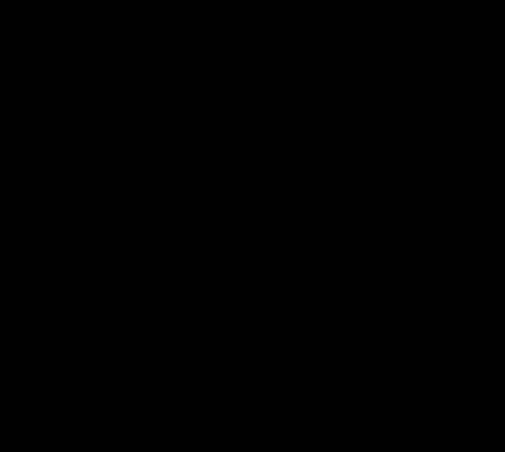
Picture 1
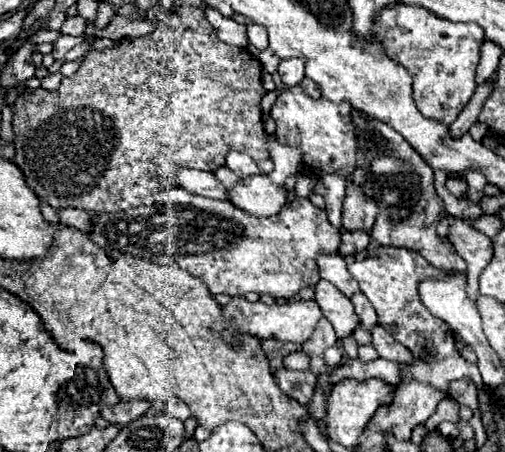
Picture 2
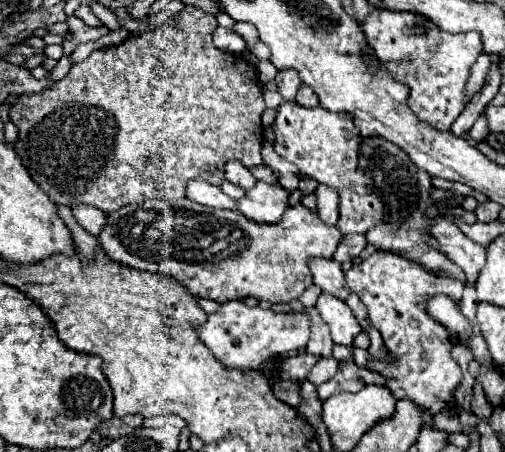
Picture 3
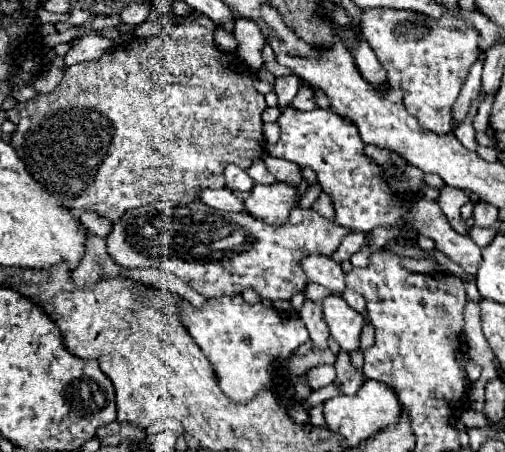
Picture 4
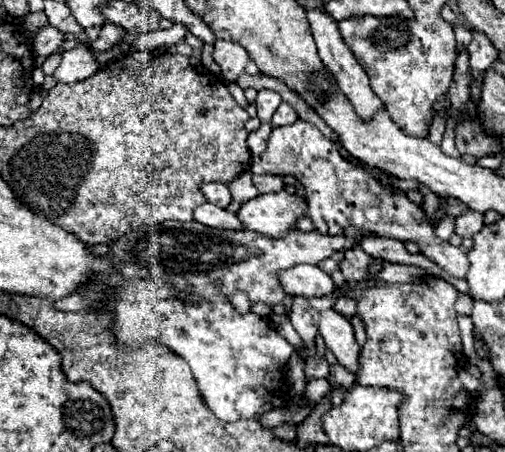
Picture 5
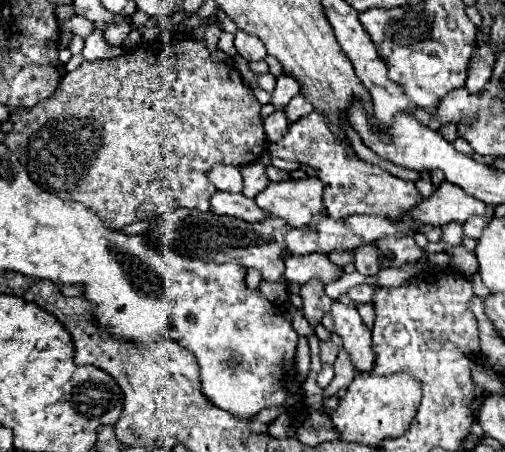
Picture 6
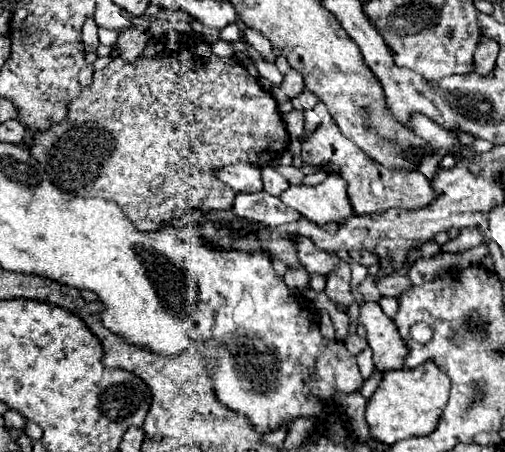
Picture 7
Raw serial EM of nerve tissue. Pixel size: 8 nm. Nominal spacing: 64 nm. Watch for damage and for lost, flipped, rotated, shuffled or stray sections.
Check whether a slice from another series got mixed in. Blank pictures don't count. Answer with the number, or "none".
none

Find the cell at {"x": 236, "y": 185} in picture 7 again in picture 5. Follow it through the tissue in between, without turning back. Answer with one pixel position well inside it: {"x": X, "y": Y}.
{"x": 216, "y": 193}

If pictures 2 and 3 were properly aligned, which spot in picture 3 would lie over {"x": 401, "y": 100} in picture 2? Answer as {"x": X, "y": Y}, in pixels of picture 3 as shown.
{"x": 398, "y": 107}

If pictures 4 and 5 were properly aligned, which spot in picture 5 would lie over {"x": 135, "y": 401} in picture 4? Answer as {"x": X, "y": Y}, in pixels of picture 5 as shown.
{"x": 129, "y": 419}

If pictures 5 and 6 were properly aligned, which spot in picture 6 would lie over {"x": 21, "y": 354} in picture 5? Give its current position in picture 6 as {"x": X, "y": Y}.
{"x": 29, "y": 332}

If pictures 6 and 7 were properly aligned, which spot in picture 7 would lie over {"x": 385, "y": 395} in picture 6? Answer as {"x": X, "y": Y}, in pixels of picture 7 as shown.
{"x": 410, "y": 392}

